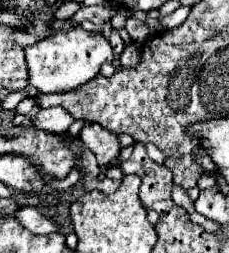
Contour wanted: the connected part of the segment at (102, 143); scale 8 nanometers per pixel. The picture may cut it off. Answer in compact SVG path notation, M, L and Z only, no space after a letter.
M96 123L84 125L84 129L80 131L80 141L96 155L100 165L106 165L106 161L114 161L120 151L120 143L116 141L116 137Z

